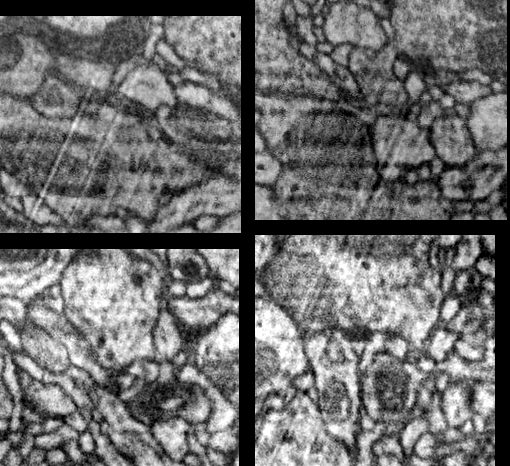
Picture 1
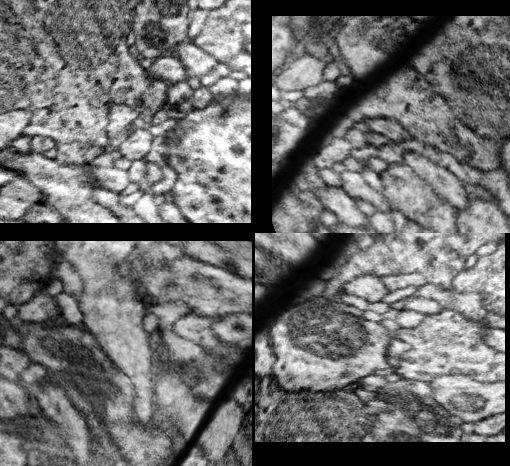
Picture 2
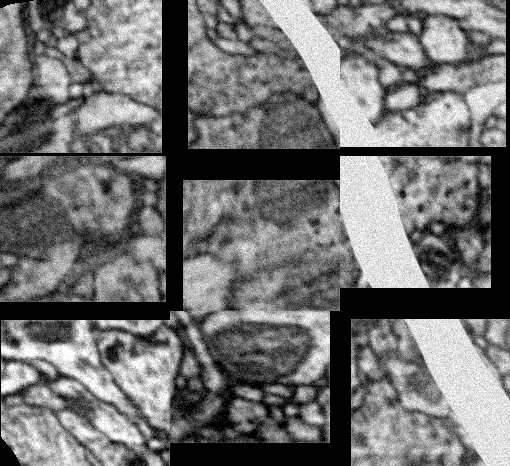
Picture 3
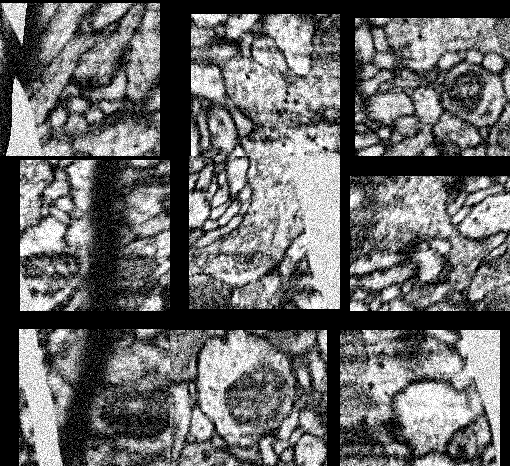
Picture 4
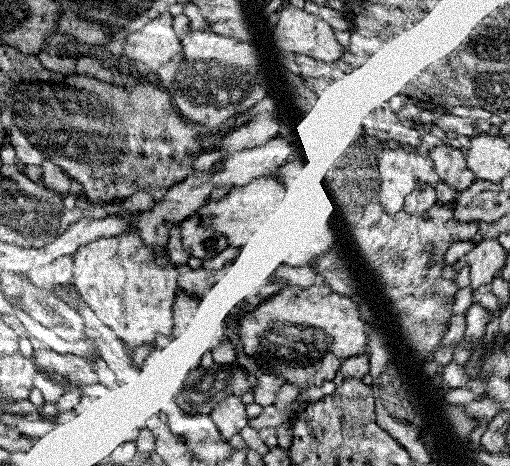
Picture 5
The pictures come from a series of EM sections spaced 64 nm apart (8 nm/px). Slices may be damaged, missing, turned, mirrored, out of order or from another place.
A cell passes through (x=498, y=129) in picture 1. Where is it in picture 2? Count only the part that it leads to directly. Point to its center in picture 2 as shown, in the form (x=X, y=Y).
(x=16, y=197)

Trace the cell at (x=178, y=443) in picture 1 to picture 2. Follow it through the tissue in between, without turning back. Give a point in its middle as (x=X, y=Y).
(x=369, y=287)

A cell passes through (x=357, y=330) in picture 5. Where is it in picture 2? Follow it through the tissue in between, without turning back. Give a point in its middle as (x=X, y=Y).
(x=324, y=346)

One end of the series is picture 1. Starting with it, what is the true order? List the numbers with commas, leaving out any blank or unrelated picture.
1, 5, 4, 3, 2

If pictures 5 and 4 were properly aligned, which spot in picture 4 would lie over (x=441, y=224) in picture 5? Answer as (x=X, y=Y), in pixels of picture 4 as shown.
(x=252, y=81)

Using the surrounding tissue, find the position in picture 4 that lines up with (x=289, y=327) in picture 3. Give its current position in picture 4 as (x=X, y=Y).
(x=238, y=387)

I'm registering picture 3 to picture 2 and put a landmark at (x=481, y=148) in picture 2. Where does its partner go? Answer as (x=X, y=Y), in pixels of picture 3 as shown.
(x=298, y=90)

